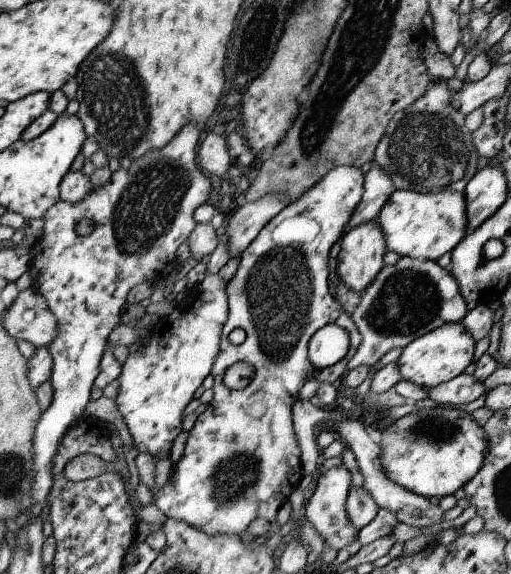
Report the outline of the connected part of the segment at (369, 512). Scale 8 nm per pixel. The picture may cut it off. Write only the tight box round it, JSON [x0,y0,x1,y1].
[345,486,379,531]

